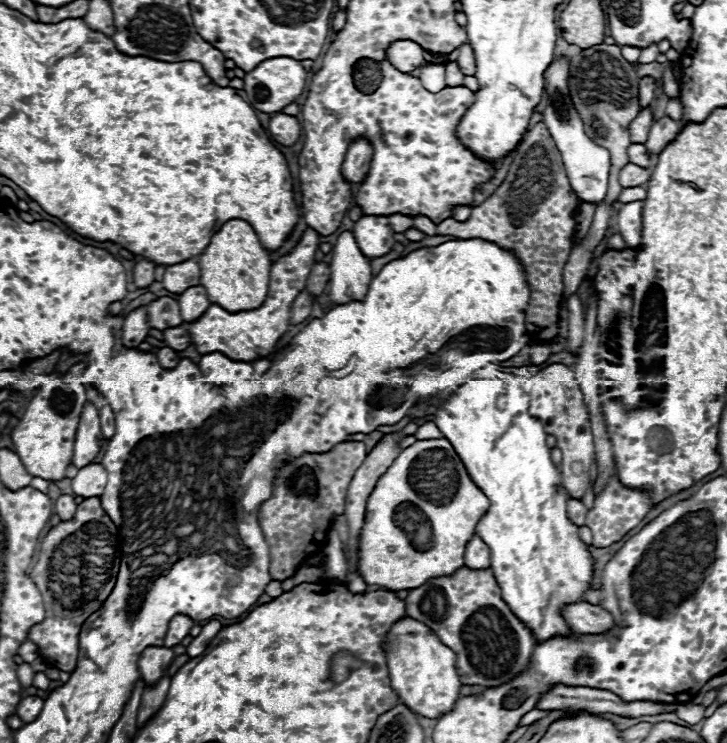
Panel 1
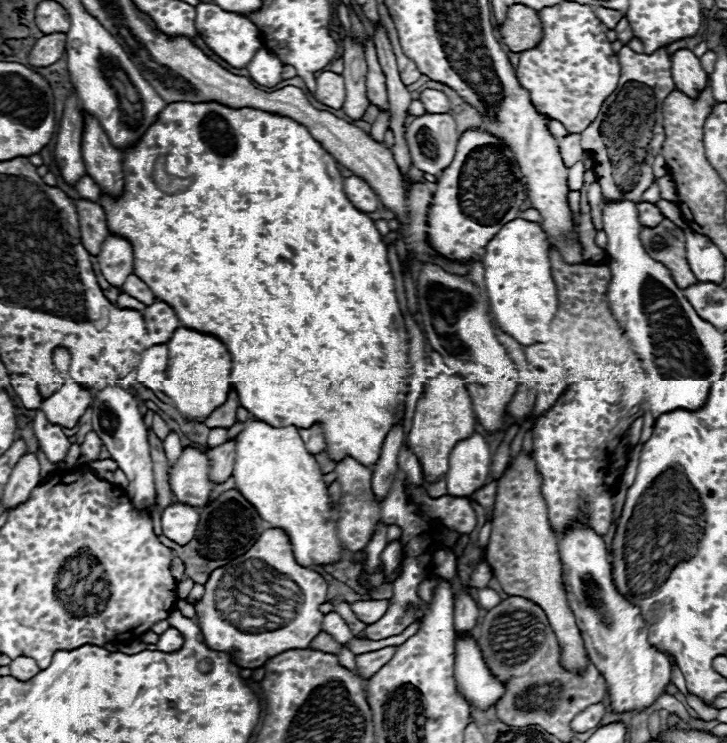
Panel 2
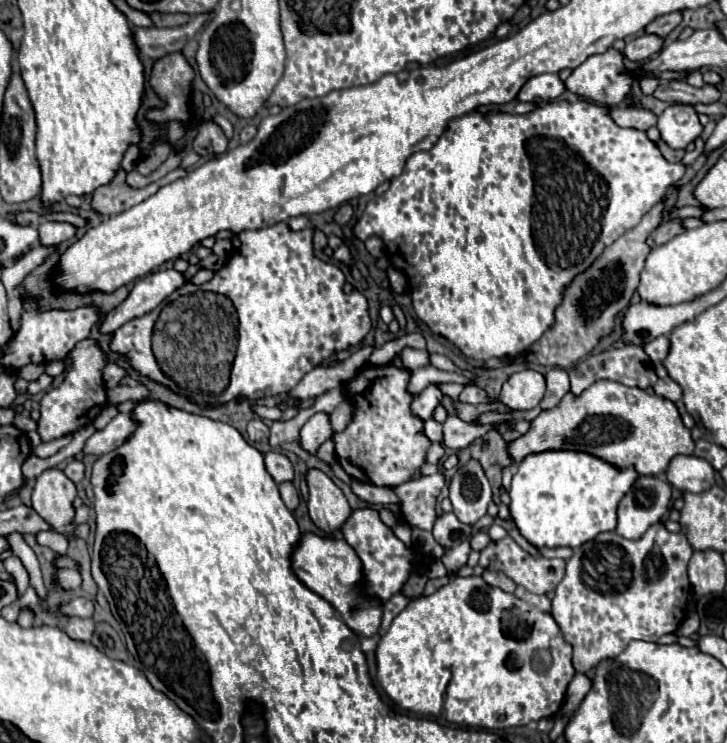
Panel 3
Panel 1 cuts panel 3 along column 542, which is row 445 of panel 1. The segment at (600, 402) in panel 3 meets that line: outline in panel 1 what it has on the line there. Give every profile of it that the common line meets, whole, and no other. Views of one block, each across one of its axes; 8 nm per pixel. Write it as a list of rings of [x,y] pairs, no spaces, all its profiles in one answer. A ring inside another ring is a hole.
[[[444,438],[416,440],[402,450],[394,464],[382,474],[366,504],[366,520],[360,534],[360,562],[358,568],[366,584],[388,590],[410,590],[422,586],[428,578],[450,576],[464,566],[464,550],[478,520],[486,514],[490,502],[482,490],[470,480],[462,460],[452,444]]]

